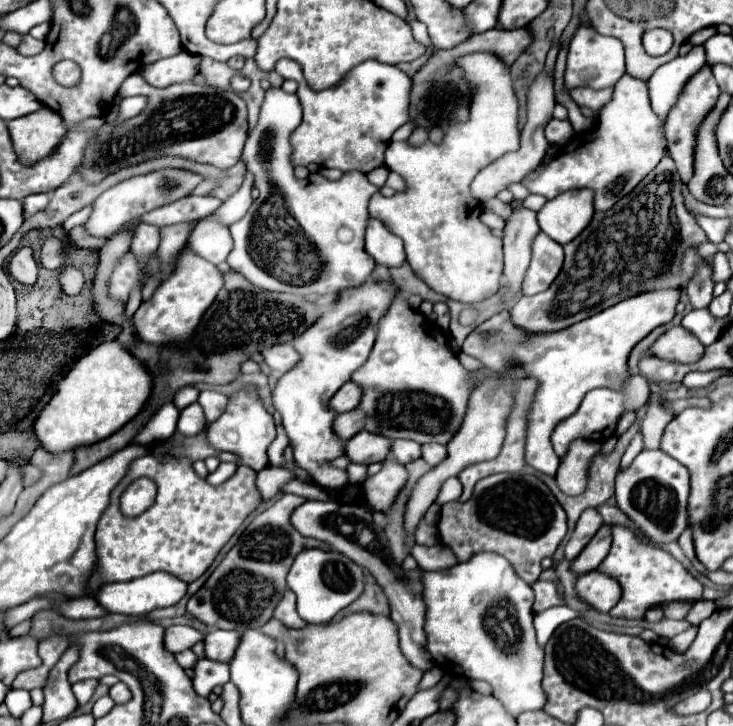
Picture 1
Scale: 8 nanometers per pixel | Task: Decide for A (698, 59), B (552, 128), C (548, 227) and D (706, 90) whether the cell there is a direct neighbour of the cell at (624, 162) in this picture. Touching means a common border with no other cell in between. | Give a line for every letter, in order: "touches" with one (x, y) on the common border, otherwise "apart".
A: touches (650, 102)
B: touches (566, 142)
C: touches (578, 187)
D: touches (664, 137)

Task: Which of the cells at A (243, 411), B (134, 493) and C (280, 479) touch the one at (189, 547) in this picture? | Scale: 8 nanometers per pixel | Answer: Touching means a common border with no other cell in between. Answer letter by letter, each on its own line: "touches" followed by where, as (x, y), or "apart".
A: touches (248, 467)
B: touches (126, 487)
C: touches (257, 489)

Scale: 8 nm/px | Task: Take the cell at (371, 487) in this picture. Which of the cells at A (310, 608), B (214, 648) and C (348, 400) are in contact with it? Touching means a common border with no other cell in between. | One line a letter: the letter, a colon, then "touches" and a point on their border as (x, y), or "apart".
A: apart
B: apart
C: apart

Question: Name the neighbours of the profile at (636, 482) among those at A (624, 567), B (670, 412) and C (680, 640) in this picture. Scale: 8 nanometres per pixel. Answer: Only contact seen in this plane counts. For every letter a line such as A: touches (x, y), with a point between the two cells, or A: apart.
A: touches (647, 538)
B: touches (651, 449)
C: apart

